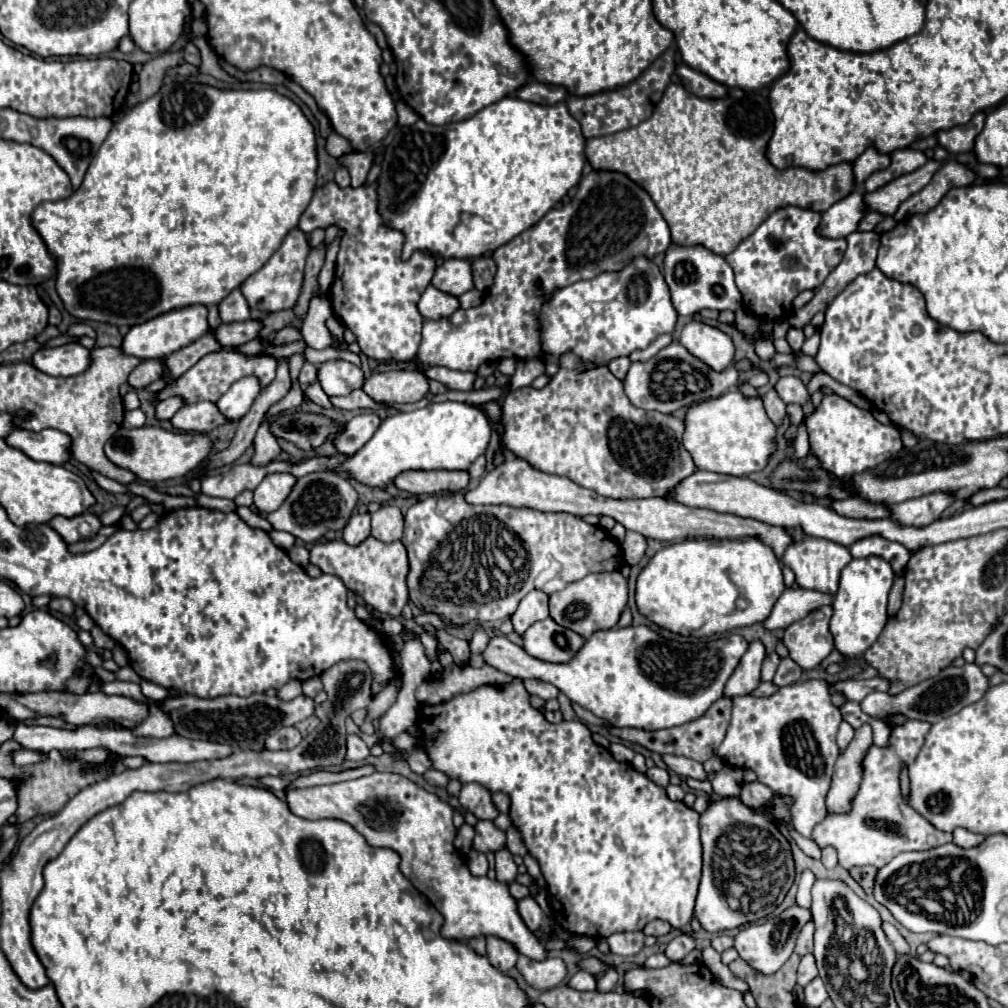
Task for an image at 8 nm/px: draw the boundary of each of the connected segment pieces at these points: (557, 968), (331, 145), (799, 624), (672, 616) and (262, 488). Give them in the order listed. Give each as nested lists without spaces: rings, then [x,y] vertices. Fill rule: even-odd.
[[[520,955],[516,969],[520,971],[520,975],[530,987],[540,991],[554,989],[566,979],[566,965],[560,957],[550,957],[546,961],[532,961]]]
[[[330,131],[328,139],[326,139],[326,149],[328,149],[328,153],[330,153],[334,159],[340,159],[340,157],[344,157],[346,153],[354,153],[354,151],[356,151],[356,149],[350,145],[350,141],[344,139],[342,135],[338,135],[336,131]]]
[[[824,605],[784,629],[782,643],[786,645],[790,659],[796,661],[802,669],[818,667],[832,653],[834,639],[828,629],[830,617],[832,607]]]
[[[758,537],[748,539],[690,539],[682,543],[674,543],[658,551],[650,563],[642,569],[636,583],[636,605],[642,615],[650,621],[680,635],[692,637],[708,637],[716,633],[726,633],[736,627],[746,627],[754,623],[762,623],[776,599],[784,591],[782,565],[774,555],[772,547],[762,543]]]
[[[270,473],[262,479],[262,483],[254,489],[254,505],[262,513],[276,511],[284,499],[290,495],[296,477],[292,473]]]

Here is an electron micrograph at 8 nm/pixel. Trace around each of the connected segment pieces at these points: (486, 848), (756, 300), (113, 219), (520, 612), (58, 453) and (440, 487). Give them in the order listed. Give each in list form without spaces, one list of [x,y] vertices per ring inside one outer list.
[[[478,821],[472,847],[480,853],[496,853],[506,847],[506,833],[496,829],[492,821]]]
[[[782,207],[774,211],[748,239],[744,239],[724,259],[732,267],[736,287],[742,293],[742,305],[758,319],[778,321],[792,315],[792,301],[804,289],[816,289],[840,263],[846,251],[846,239],[820,239],[816,235],[820,213],[800,207]]]
[[[186,81],[186,83],[166,83],[166,85],[160,87],[160,91],[158,91],[154,97],[150,97],[150,99],[146,99],[144,103],[136,105],[134,109],[130,109],[130,111],[112,127],[112,131],[108,133],[108,137],[106,137],[106,141],[102,143],[100,151],[94,155],[94,159],[92,159],[92,163],[90,163],[90,167],[88,167],[88,171],[86,171],[86,177],[84,177],[80,189],[78,189],[74,195],[70,195],[68,199],[42,203],[42,205],[34,211],[34,215],[32,215],[32,225],[36,227],[36,231],[38,231],[40,237],[44,239],[44,243],[46,243],[50,255],[52,255],[52,257],[56,259],[56,263],[58,263],[56,289],[58,289],[58,293],[60,293],[64,305],[66,305],[66,311],[68,311],[72,317],[76,317],[76,319],[94,319],[94,321],[104,321],[104,323],[110,323],[110,325],[118,325],[120,329],[130,329],[130,327],[134,327],[134,325],[138,325],[138,323],[150,321],[150,319],[158,317],[158,315],[162,315],[162,313],[168,313],[168,311],[172,311],[172,309],[180,309],[180,307],[188,307],[188,305],[196,305],[196,303],[200,303],[200,305],[216,305],[216,303],[220,303],[224,297],[228,297],[236,287],[240,287],[244,279],[248,279],[252,273],[256,273],[256,271],[270,259],[270,255],[280,247],[282,239],[288,235],[288,231],[292,231],[292,229],[298,225],[298,219],[300,219],[300,215],[304,213],[304,209],[308,207],[308,203],[310,203],[310,199],[312,199],[312,193],[314,193],[314,189],[316,189],[316,169],[318,169],[318,155],[316,155],[316,133],[314,133],[314,127],[312,127],[312,123],[308,121],[308,117],[304,115],[304,111],[302,111],[292,99],[288,99],[288,97],[276,93],[274,89],[218,89],[218,87],[210,87],[210,85],[202,85],[202,83],[188,83],[188,81]]]
[[[530,591],[512,615],[514,631],[522,635],[532,623],[548,617],[548,595],[544,591]]]
[[[50,427],[42,429],[38,433],[28,431],[28,429],[12,431],[12,435],[8,435],[6,443],[24,451],[34,461],[64,465],[66,461],[72,459],[72,453],[70,453],[72,439],[70,439],[70,435],[66,435],[58,429],[50,429]]]
[[[404,471],[394,481],[394,487],[410,495],[434,495],[444,491],[460,491],[468,485],[466,471]]]

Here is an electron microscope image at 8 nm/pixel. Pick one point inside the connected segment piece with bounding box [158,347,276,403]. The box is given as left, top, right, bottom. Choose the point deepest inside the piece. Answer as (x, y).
(212, 375)

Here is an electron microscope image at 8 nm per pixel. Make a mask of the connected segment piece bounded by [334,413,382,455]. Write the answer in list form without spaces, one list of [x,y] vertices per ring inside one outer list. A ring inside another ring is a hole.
[[[362,413],[358,417],[354,417],[348,427],[344,429],[344,435],[340,435],[340,439],[336,439],[336,449],[342,455],[354,455],[358,449],[362,449],[372,435],[376,433],[376,429],[380,427],[382,419],[376,413]]]

